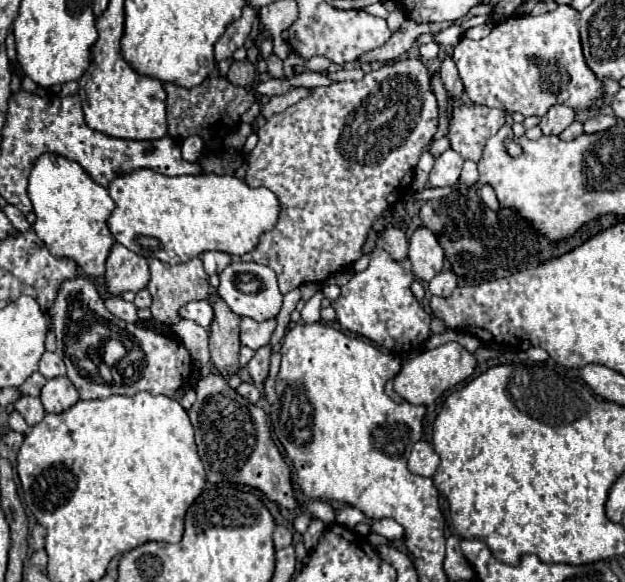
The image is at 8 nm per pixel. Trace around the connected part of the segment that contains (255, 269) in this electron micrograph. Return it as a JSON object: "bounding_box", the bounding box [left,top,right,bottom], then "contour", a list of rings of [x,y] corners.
{"bounding_box":[218,260,282,322],"contour":[[[234,260],[226,266],[226,270],[220,274],[220,286],[218,286],[220,298],[230,306],[230,310],[238,316],[248,316],[258,322],[276,318],[282,306],[282,294],[278,290],[276,274],[272,268],[258,264],[258,262],[242,262]]]}

